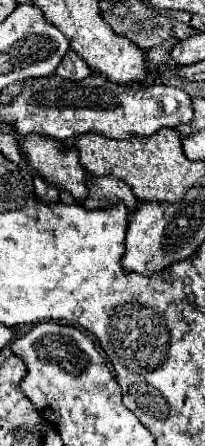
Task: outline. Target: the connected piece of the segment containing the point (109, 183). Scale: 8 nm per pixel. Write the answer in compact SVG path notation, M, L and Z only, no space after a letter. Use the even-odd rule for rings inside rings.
M90 177L88 187L90 193L88 199L82 203L84 209L108 209L120 201L128 207L128 211L134 211L138 207L138 199L132 189L116 177Z

